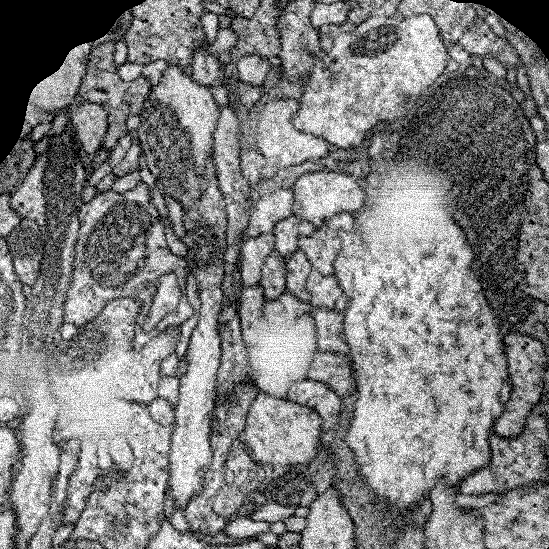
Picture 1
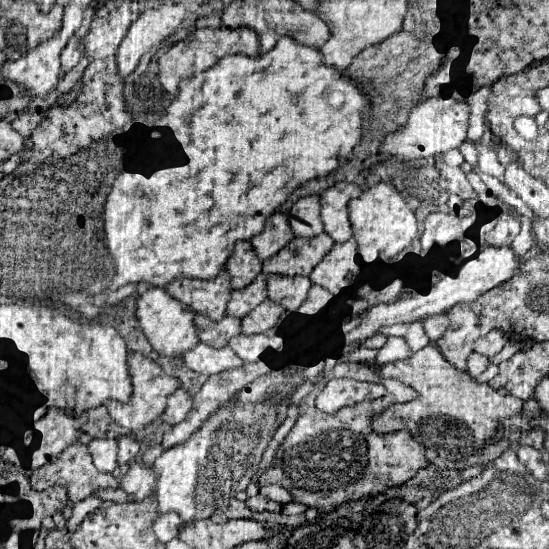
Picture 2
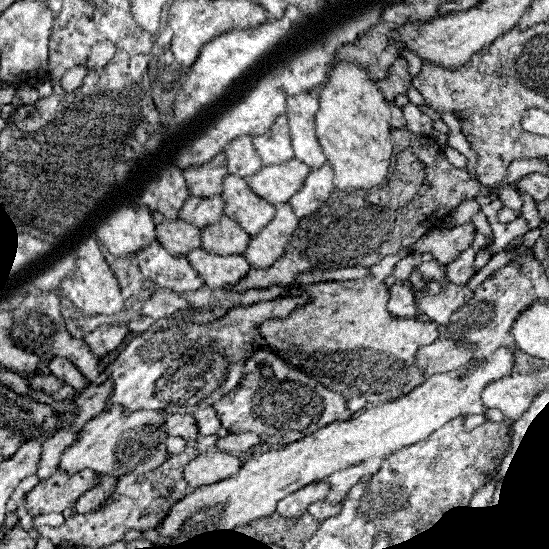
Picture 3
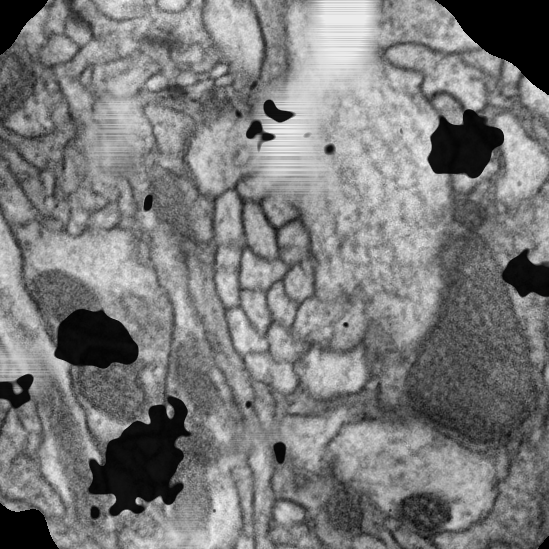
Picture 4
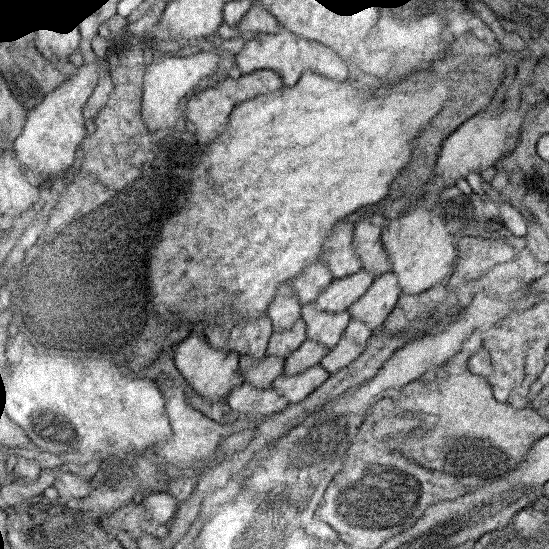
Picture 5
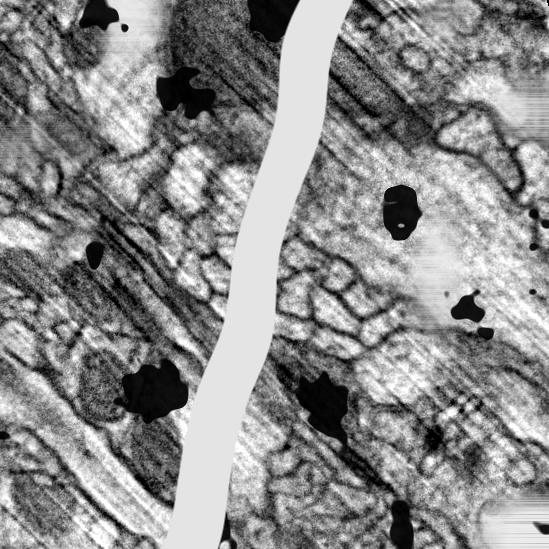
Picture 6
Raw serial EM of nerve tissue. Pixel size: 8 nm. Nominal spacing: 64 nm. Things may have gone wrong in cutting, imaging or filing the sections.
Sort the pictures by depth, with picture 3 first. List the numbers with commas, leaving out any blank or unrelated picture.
3, 6, 4, 5, 1, 2

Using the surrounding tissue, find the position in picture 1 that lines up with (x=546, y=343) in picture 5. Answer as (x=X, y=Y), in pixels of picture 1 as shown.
(x=129, y=473)

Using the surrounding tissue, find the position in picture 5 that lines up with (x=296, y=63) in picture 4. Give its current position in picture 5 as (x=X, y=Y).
(x=414, y=131)

